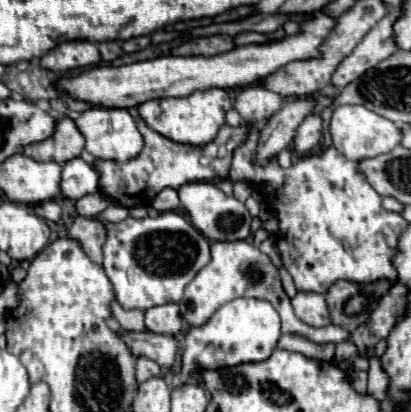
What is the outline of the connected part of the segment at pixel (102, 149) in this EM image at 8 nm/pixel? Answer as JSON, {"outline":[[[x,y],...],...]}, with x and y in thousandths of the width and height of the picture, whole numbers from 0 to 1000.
{"outline":[[[229,257],[195,277],[195,286],[185,291],[185,306],[200,320],[200,330],[209,335],[209,364],[229,383],[243,383],[243,388],[307,393],[307,388],[326,383],[331,374],[341,374],[341,364],[350,354],[350,340],[331,311],[326,286],[311,277],[311,267],[297,267],[297,262]]]}

